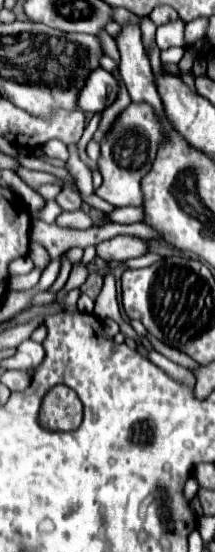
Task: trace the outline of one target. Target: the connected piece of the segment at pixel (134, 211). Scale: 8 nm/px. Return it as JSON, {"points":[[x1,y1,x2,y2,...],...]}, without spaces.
{"points":[[114,208,110,214,104,216,108,222,118,222,118,224,134,224,134,222,142,222,142,208]]}

